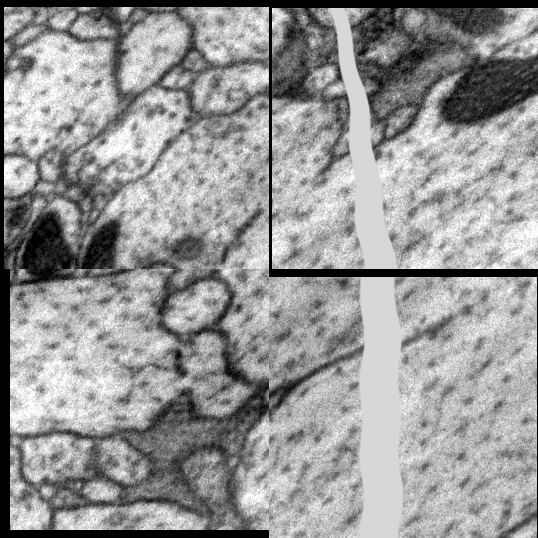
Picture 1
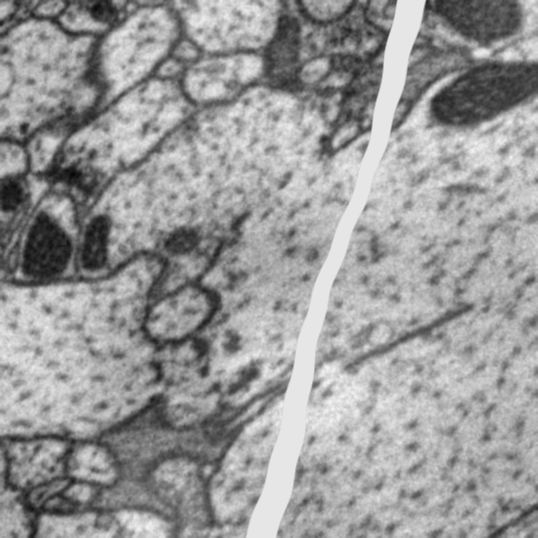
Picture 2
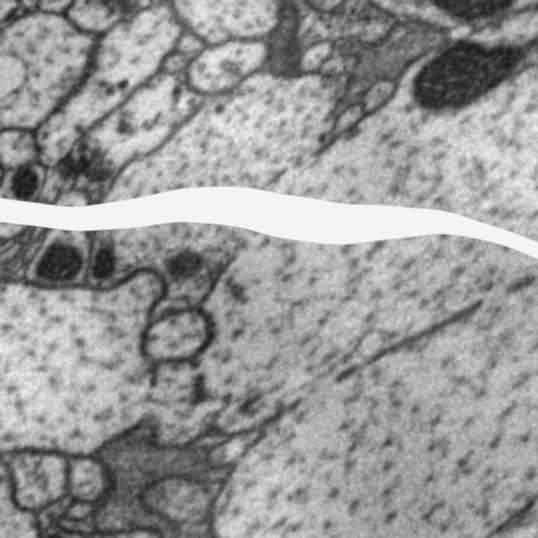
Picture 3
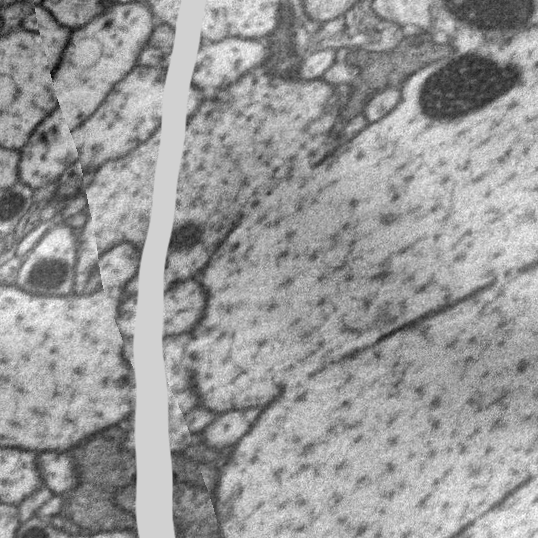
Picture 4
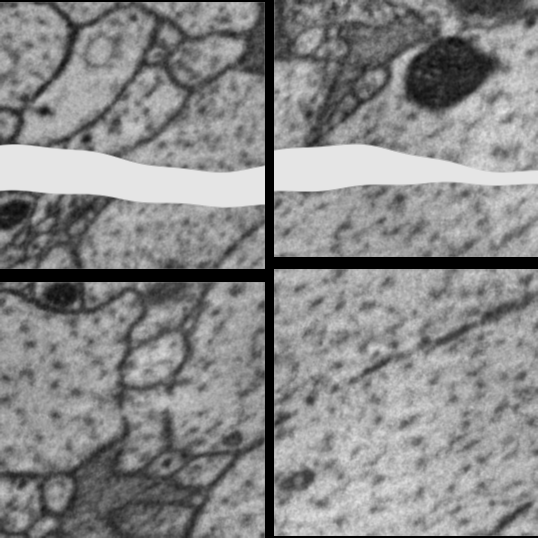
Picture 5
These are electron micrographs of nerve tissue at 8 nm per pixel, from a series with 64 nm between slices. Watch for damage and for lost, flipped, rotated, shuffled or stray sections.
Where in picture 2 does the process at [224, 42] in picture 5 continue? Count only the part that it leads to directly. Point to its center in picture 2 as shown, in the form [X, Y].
[216, 79]

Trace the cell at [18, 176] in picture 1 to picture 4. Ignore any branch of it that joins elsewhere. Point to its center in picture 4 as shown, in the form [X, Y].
[1, 165]

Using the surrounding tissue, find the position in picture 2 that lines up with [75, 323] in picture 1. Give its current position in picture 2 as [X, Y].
[75, 329]

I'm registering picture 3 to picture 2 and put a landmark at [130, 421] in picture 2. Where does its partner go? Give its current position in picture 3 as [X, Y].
[139, 437]

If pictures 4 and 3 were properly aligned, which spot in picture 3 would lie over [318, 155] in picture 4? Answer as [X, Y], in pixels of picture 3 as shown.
[312, 146]

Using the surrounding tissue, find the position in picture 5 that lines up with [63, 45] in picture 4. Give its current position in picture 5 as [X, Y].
[77, 43]

